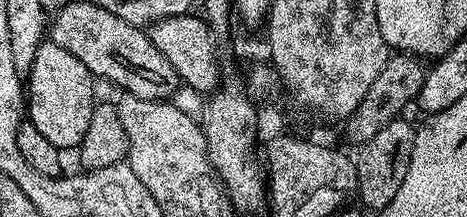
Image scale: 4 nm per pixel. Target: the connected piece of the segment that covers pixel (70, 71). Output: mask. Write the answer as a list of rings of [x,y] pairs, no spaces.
[[[50,40],[40,45],[32,71],[26,76],[26,118],[61,152],[79,148],[86,128],[90,128],[92,108],[98,98],[92,82],[94,76],[78,56],[70,56],[66,48],[58,48]]]

